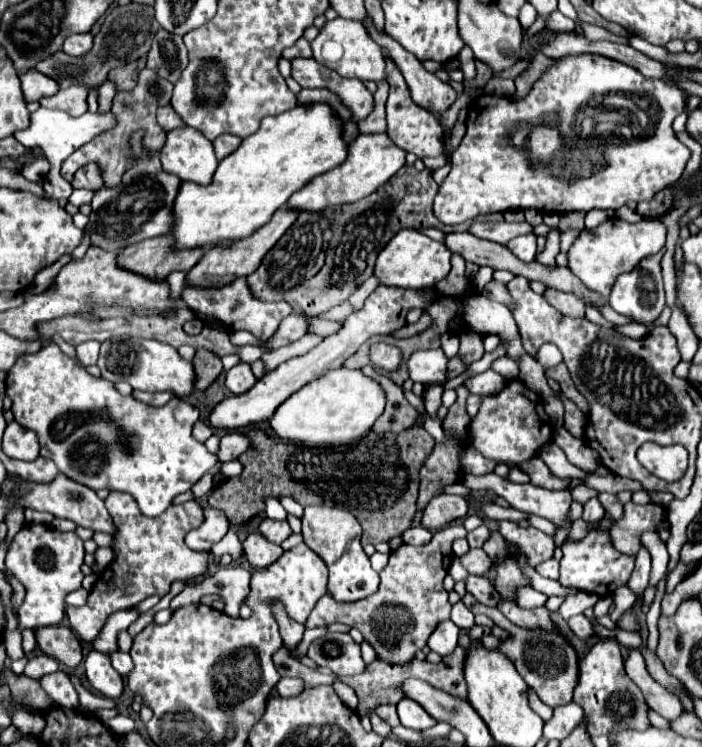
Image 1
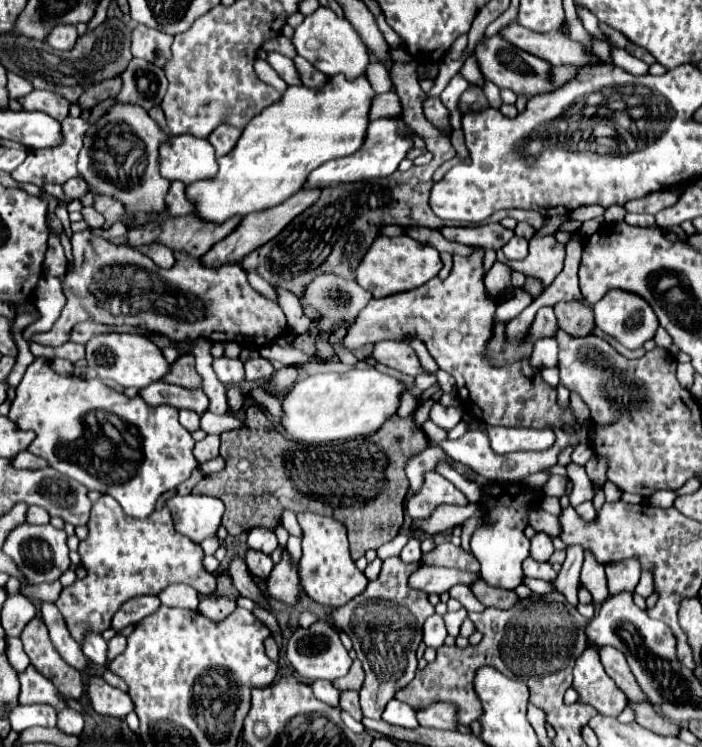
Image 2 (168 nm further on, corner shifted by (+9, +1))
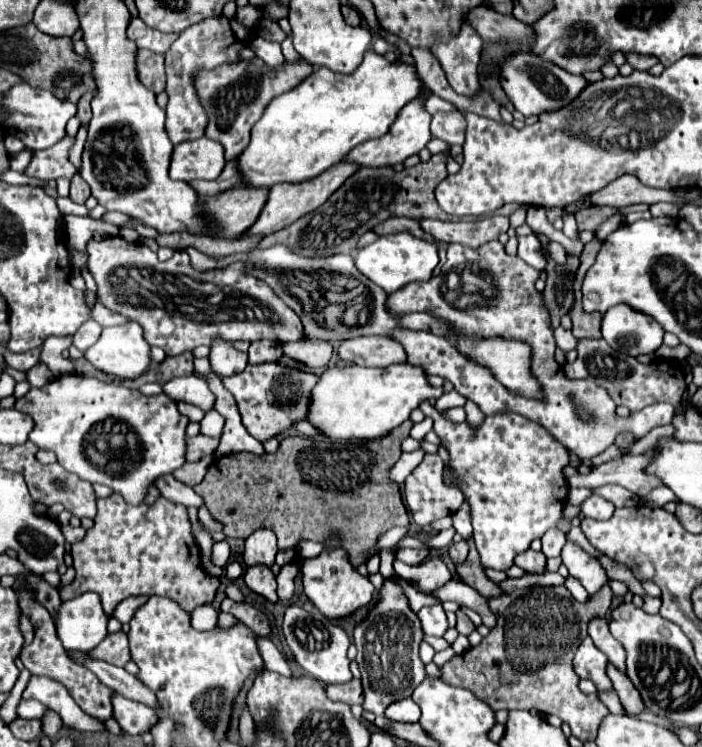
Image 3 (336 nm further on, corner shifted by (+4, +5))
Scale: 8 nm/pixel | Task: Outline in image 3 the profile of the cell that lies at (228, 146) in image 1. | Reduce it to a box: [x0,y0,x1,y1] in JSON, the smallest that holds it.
[196,58,312,160]

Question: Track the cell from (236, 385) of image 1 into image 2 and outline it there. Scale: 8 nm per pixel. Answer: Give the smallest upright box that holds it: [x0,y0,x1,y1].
[213,356,245,386]

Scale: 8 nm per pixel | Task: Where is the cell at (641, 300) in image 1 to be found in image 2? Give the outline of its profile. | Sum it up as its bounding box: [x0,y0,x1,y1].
[595,290,659,350]

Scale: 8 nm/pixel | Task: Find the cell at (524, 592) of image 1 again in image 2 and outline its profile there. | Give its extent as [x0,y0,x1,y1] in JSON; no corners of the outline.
[409,566,477,594]

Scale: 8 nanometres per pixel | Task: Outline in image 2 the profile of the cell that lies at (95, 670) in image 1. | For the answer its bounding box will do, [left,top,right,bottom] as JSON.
[87,676,133,718]

